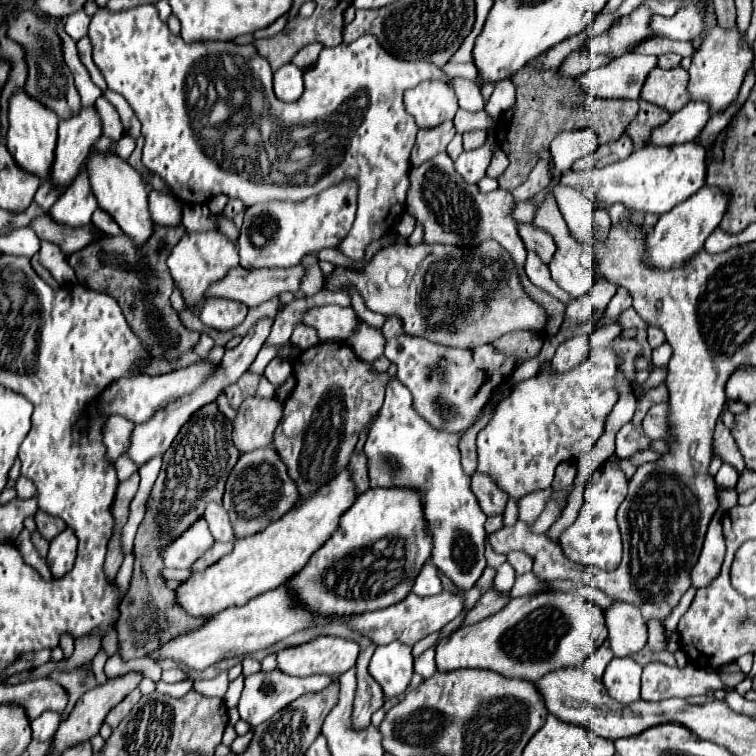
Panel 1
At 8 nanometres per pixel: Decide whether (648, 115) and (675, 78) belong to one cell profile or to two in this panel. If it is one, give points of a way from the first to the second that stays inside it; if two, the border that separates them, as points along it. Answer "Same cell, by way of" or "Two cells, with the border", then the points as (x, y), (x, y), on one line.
Two cells, with the border (640, 99), (644, 100), (645, 102), (650, 102), (655, 106), (660, 106), (662, 109), (668, 110), (670, 113), (672, 113)

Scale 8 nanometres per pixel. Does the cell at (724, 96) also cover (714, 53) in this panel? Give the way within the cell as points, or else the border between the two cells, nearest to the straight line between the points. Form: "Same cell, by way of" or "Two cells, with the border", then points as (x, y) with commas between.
Same cell, by way of (719, 76)

